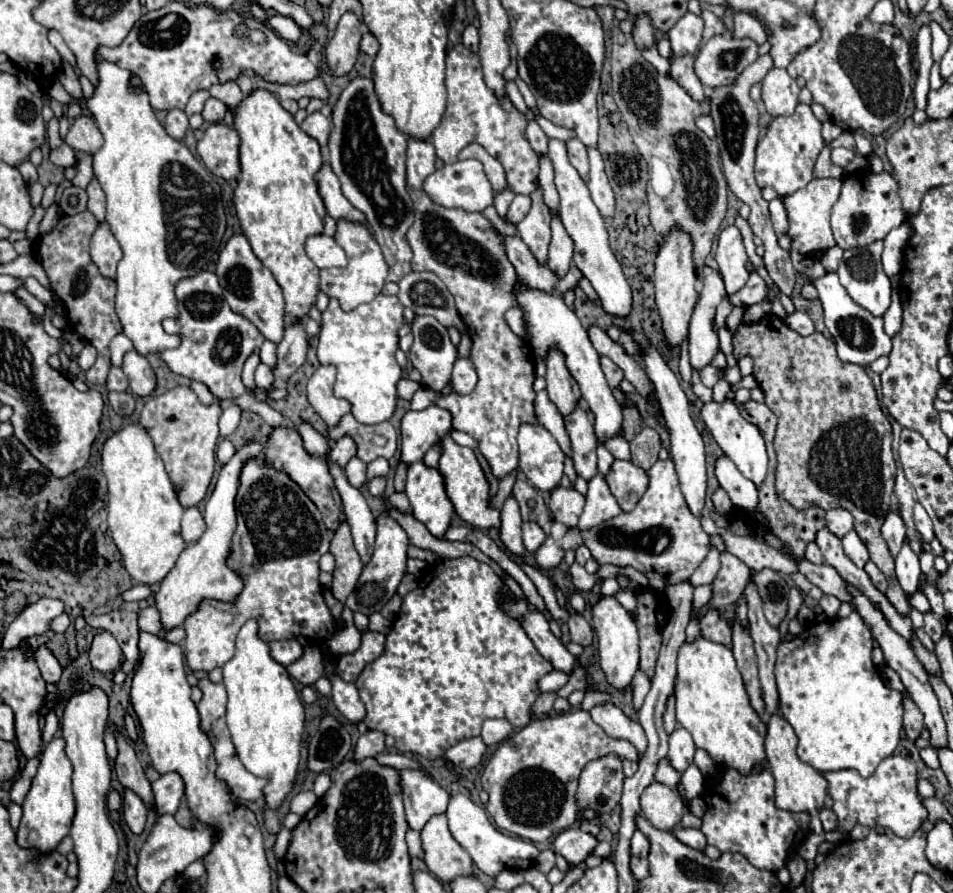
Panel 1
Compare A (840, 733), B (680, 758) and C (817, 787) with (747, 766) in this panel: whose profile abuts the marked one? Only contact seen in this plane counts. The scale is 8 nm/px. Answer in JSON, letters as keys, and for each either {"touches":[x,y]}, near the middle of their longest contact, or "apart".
{"A":"apart","B":{"touches":[690,733]},"C":{"touches":[764,746]}}

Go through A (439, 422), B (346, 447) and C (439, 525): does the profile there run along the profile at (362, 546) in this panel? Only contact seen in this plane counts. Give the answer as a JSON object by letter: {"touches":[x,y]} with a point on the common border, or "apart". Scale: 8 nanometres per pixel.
{"A":"apart","B":{"touches":[335,464]},"C":"apart"}

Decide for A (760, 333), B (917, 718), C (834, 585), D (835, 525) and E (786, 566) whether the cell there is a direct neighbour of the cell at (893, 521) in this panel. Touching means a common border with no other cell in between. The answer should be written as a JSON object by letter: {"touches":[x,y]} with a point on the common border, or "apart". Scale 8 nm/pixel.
{"A":{"touches":[883,537]},"B":"apart","C":"apart","D":"apart","E":"apart"}

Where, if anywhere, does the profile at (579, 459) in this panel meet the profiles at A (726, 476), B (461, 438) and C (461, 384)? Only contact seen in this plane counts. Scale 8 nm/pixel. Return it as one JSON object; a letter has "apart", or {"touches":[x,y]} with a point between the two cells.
{"A":"apart","B":"apart","C":"apart"}

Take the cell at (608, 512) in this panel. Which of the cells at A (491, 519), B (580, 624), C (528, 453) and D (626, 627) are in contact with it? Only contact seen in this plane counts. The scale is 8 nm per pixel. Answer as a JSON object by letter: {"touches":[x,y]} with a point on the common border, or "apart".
{"A":"apart","B":"apart","C":"apart","D":"apart"}

